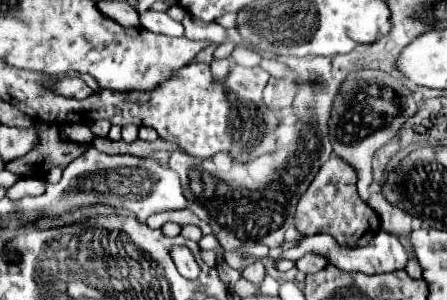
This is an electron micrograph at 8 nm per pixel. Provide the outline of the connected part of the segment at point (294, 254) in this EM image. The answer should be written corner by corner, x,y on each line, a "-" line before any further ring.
379,231
371,243
367,247
357,247
357,249
347,249
347,247
339,247
337,241
331,237
331,235
311,235
311,237
303,237
299,247
293,247
289,249
288,254
283,254
275,261
278,263
283,259
290,259
296,261
299,257
303,257
305,253
309,251
317,251
325,257
329,257
329,263
337,265
339,269
345,269
345,271
361,271
361,273
367,273
367,275
375,275
375,273
389,273
389,271
399,271
399,269
405,269
409,257
407,257
407,251
403,249
403,245
399,243
397,237
393,235
387,235
383,231

